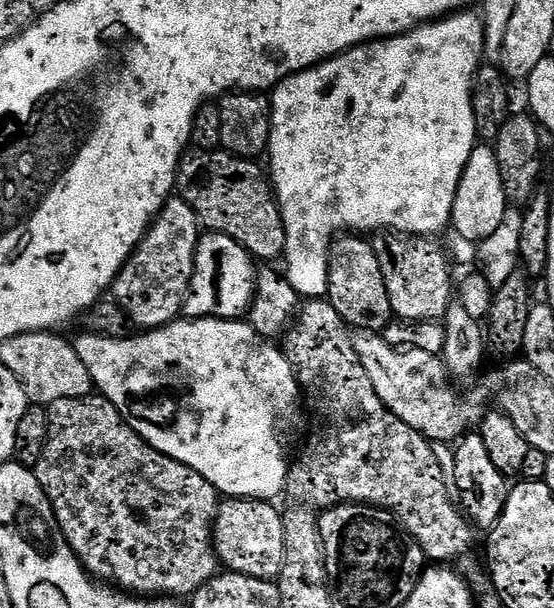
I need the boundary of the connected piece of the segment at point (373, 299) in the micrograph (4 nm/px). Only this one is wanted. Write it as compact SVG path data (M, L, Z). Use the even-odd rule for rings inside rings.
M347 233L332 242L329 252L331 272L327 278L326 298L341 313L341 317L352 328L359 331L386 332L392 326L393 312L387 279L381 277L381 265L377 253L366 238L355 233Z

